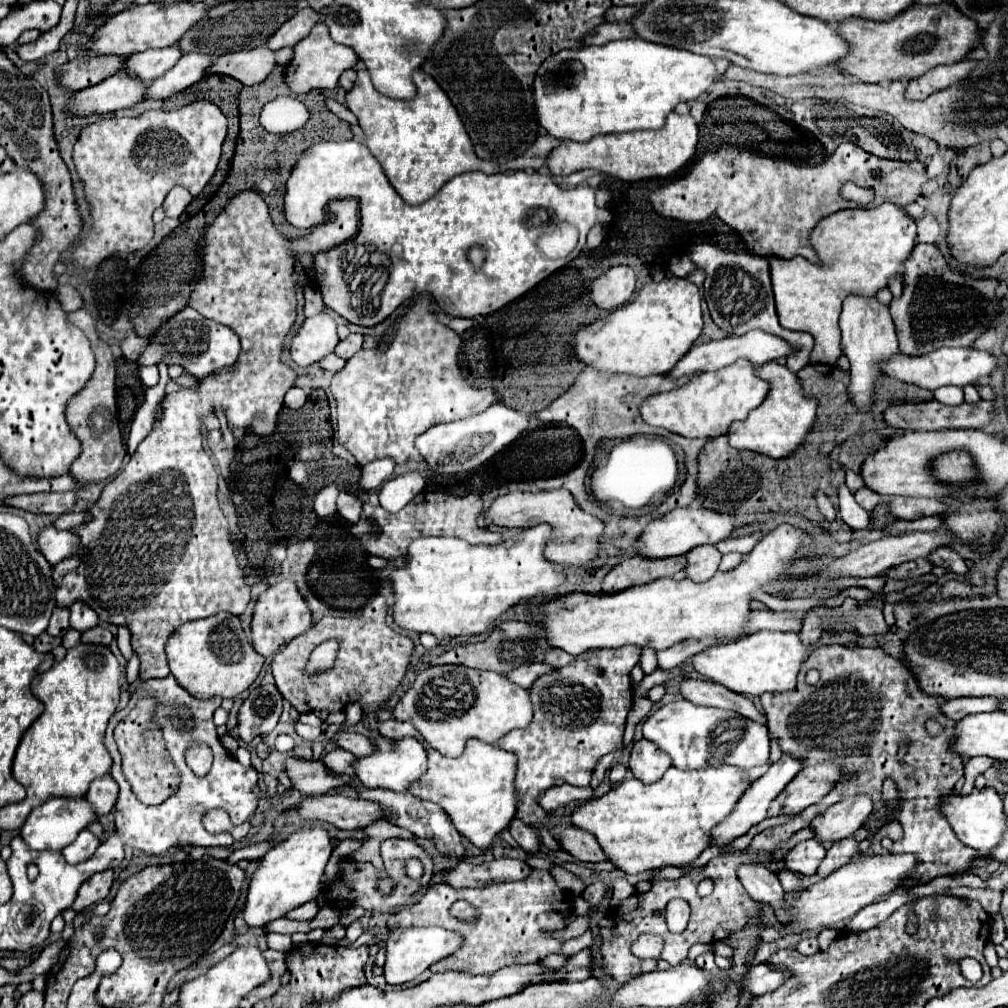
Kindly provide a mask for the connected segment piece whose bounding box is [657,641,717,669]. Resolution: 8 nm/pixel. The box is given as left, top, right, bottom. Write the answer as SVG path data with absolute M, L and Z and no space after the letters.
M687 641L687 645L673 645L671 649L657 651L657 663L659 669L675 669L679 667L685 659L697 655L705 647L717 645L717 641Z

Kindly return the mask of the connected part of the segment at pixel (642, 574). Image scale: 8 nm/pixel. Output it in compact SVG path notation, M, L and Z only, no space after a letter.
M633 555L613 567L603 579L603 593L617 593L631 585L641 585L653 581L655 577L673 577L687 565L687 557L665 557L665 559L649 559L641 555Z

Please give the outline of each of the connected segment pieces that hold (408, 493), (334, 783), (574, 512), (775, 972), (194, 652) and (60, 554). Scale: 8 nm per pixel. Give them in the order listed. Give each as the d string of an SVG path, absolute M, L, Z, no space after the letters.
M413 471L413 473L401 475L401 477L393 477L381 487L379 501L381 501L383 509L387 509L389 513L397 513L417 493L421 493L425 483L427 483L427 479L421 471Z
M287 757L285 773L291 779L291 787L303 795L325 795L339 785L339 777L327 771L321 761L309 761L301 757Z
M567 489L555 491L513 491L503 497L497 497L489 509L489 519L495 525L503 527L533 527L535 523L549 523L553 527L553 539L547 545L547 559L559 565L585 565L593 561L599 553L599 541L605 529L605 523L591 513L585 513L575 497Z
M759 963L749 969L745 979L741 981L741 991L751 991L753 995L765 995L775 991L791 973L787 969L781 969L777 965Z
M227 611L181 625L169 637L165 651L171 673L195 697L237 697L257 679L263 667L263 657L251 647L241 619Z
M47 527L39 533L39 547L51 565L57 565L59 561L73 557L75 553L79 555L83 551L79 549L81 547L79 535L71 531L59 531L55 527Z

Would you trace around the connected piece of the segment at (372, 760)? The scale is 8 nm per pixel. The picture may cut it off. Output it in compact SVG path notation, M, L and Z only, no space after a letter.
M371 737L379 743L379 753L371 757L361 757L355 761L355 773L367 789L387 789L395 793L407 793L415 781L421 779L423 769L427 769L427 753L413 737L391 741L387 737Z

